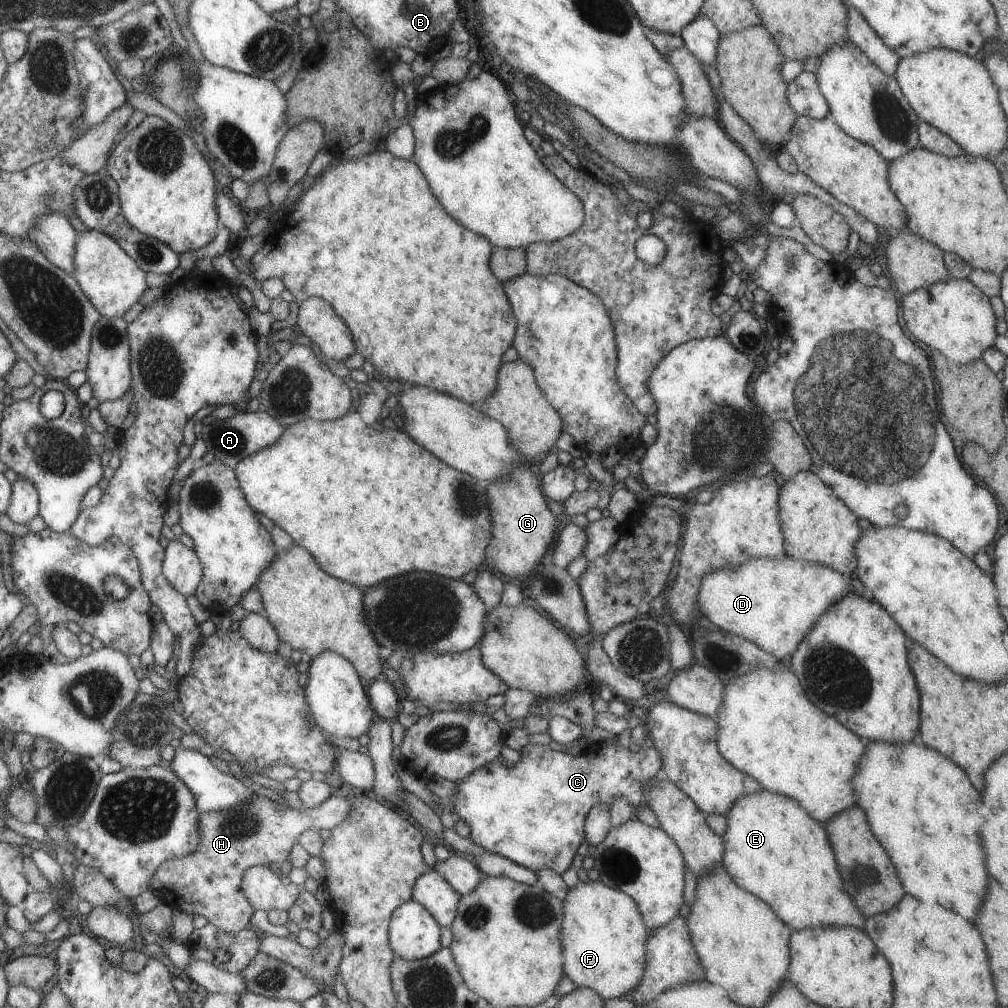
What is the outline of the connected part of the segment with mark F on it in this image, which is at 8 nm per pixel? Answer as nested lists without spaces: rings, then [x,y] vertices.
[[[577,881],[567,889],[562,902],[560,943],[562,952],[562,974],[579,987],[596,992],[603,1000],[628,996],[640,983],[644,971],[644,942],[648,929],[641,920],[637,905],[627,894],[601,881]]]

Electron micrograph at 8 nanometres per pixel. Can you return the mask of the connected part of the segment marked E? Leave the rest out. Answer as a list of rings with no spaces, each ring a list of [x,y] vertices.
[[[761,789],[759,792],[741,795],[723,816],[726,827],[724,834],[720,836],[723,843],[720,862],[739,888],[768,904],[769,908],[772,908],[773,912],[792,930],[817,925],[855,927],[863,930],[865,917],[856,906],[853,906],[853,902],[843,890],[833,850],[823,832],[823,824],[811,818],[796,800]]]

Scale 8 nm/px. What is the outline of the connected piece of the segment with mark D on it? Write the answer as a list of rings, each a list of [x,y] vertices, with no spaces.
[[[761,557],[747,559],[735,567],[711,571],[701,577],[696,602],[701,617],[707,618],[713,626],[756,644],[761,650],[772,654],[777,661],[780,661],[793,654],[797,643],[810,631],[816,618],[820,617],[829,605],[851,592],[853,591],[848,578],[825,565],[791,557],[787,560]]]

